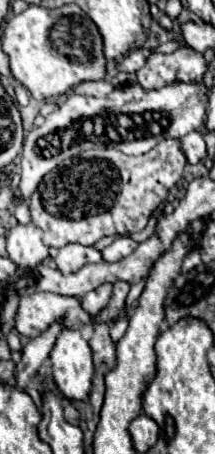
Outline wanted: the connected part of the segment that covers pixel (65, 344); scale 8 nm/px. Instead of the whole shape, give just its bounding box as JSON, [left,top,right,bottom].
[51,328,91,400]

